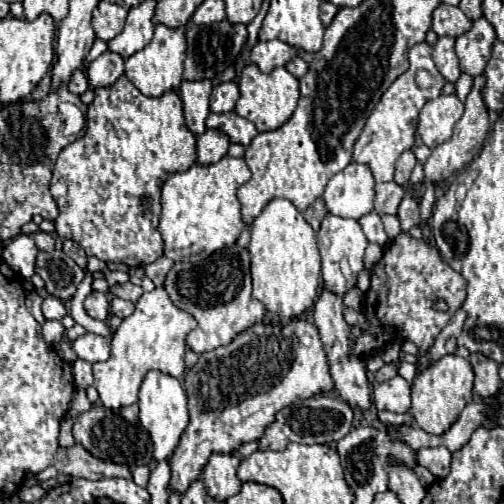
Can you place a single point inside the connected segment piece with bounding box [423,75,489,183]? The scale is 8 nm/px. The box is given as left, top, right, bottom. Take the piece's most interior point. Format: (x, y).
(470, 132)

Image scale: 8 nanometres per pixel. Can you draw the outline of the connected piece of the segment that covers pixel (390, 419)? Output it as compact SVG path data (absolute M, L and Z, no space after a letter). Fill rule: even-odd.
M379 411L377 414L377 418L384 425L402 425L412 420L412 417L409 413L398 414L389 411Z

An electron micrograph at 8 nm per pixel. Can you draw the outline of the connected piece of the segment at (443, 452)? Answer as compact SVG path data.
M429 447L417 451L417 463L427 467L437 479L443 479L449 473L451 463L451 451L447 447Z

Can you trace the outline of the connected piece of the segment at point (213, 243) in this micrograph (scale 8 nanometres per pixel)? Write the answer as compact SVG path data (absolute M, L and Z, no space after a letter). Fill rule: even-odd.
M225 155L217 163L199 165L193 163L187 171L173 173L161 193L161 223L159 233L165 241L165 257L181 261L197 253L215 253L217 249L229 247L237 241L243 229L241 203L237 199L237 189L251 177L251 171L241 157Z

